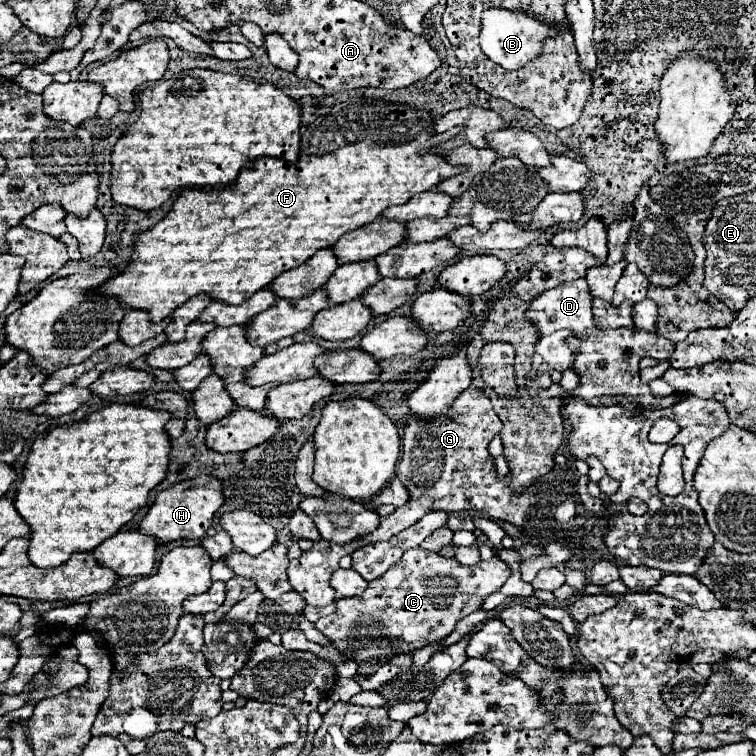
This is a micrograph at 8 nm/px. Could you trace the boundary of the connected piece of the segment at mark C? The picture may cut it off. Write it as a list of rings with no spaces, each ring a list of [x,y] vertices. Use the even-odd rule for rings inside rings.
[[[422,547],[408,549],[388,573],[370,581],[360,597],[338,599],[336,611],[322,617],[318,629],[344,659],[358,665],[356,677],[370,677],[372,667],[388,663],[394,655],[414,653],[448,637],[456,623],[480,609],[484,597],[498,591],[510,575],[512,569],[498,557],[466,567]]]

